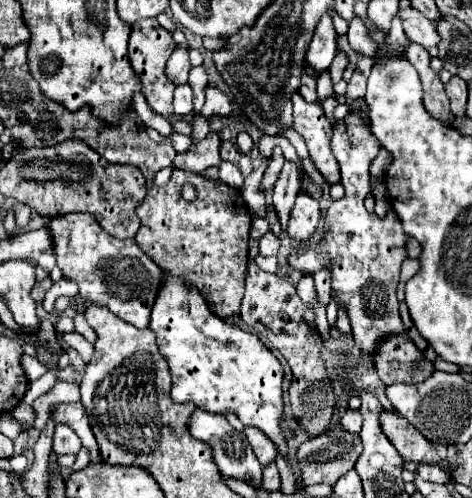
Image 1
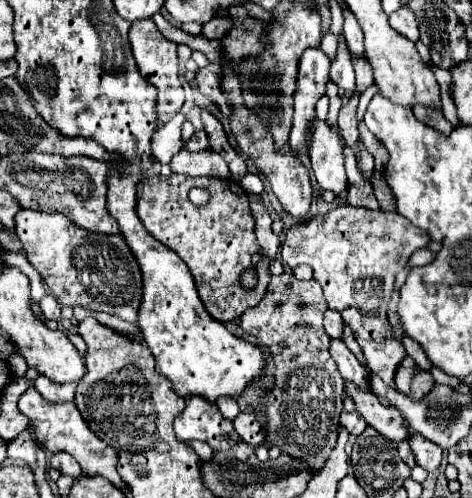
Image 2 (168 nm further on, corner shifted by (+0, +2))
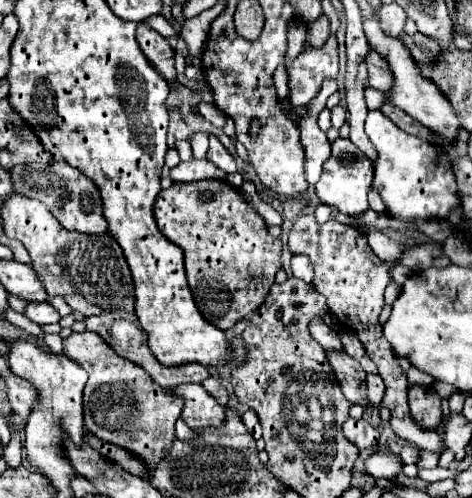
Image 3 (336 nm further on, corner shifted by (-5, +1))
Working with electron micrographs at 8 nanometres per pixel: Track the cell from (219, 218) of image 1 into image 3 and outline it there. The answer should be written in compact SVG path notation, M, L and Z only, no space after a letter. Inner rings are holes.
M204 179L194 183L174 183L170 189L164 189L154 205L154 215L158 229L178 247L184 249L184 269L188 277L190 291L194 295L196 307L210 325L228 331L238 321L256 311L266 299L270 287L274 285L274 275L282 267L282 243L280 239L268 233L266 221L256 213L256 209L244 201L238 189L230 187L226 181ZM200 191L212 191L210 201L200 201Z

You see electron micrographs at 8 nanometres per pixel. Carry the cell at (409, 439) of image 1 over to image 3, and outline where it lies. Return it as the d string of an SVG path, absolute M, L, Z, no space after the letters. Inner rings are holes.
M330 351L328 361L330 361L330 367L332 367L346 399L350 403L360 403L362 407L366 407L368 405L366 403L366 385L364 385L366 373L360 367L360 363L344 351Z

